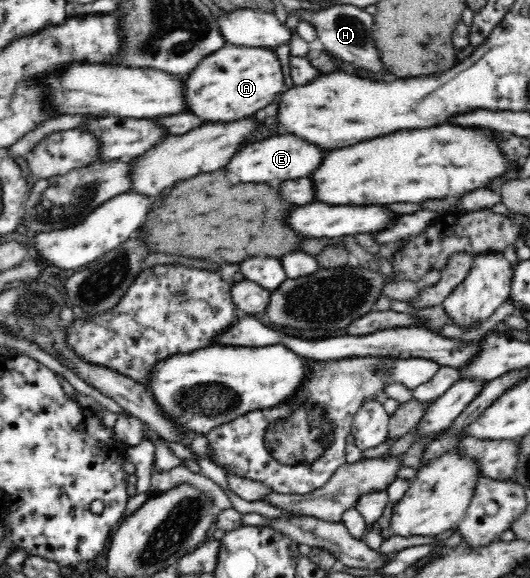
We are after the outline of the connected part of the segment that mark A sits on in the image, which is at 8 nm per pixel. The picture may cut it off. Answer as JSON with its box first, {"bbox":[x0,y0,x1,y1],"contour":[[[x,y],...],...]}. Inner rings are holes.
{"bbox":[184,44,286,122],"contour":[[[225,44],[205,58],[202,64],[198,64],[198,70],[184,80],[189,110],[205,122],[242,120],[268,106],[280,92],[286,90],[284,72],[274,48]]]}

